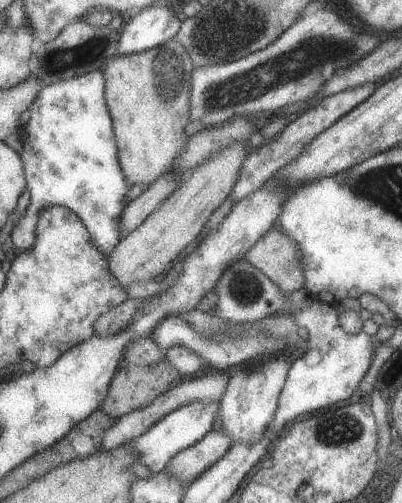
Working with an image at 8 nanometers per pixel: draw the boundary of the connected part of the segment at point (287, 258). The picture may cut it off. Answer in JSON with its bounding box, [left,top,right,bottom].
[244,226,306,295]

